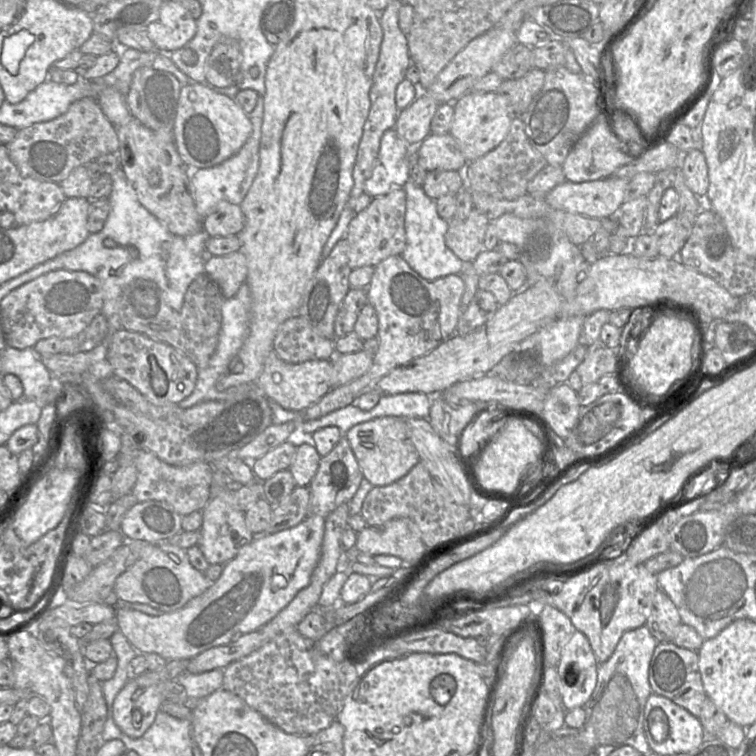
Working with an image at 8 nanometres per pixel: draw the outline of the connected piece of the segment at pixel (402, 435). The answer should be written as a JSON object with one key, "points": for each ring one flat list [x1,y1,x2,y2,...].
{"points":[[384,416,359,423,344,436,356,457,365,479,373,486,390,485,403,478,420,462,419,454,407,434,405,418]]}

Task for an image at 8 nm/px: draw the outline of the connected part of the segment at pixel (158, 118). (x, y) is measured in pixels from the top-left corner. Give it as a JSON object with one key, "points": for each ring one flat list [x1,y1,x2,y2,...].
{"points":[[152,67,138,68,132,77,126,103,133,118,152,130,173,131,181,83,171,73]]}

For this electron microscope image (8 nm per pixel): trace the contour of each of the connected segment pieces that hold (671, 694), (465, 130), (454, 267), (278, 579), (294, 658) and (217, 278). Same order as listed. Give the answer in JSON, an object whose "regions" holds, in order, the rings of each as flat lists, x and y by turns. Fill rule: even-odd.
{"regions":[[[658,642,649,668,652,693,664,696,699,718,707,698,698,667,698,653,676,646,672,642]],[[467,92,451,104,454,115,449,134,456,140,467,164,497,147,506,137,513,116,497,92]],[[408,180,403,189,406,194,406,211,404,228,406,234,406,247,402,258,422,278,433,281,451,274,458,274,464,262,459,259,445,243,445,234,450,222,442,219,436,209,435,200,429,198,421,186]],[[310,515,290,529,256,536,223,565,222,574,217,581,180,609,151,616,138,610,116,607,118,630,138,653,158,654,167,661,173,661,190,660,208,649,226,645,240,635,259,629,283,610,300,590,309,585,321,554,325,520,322,516]],[[296,626,224,668,222,689,240,697,250,708,283,732,295,736,315,736,336,721,347,696,353,690,356,678,356,667,348,658,344,658,344,661,335,661,319,652,313,642,297,631]],[[242,251,222,256,207,256,204,272,220,287,225,299,233,297,240,286,246,283,248,264]]]}

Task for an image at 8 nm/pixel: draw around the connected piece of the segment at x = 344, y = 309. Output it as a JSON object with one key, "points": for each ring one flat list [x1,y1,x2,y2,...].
{"points":[[350,289,342,301,334,322,336,338,354,331,354,325,362,308,368,303,366,289]]}

